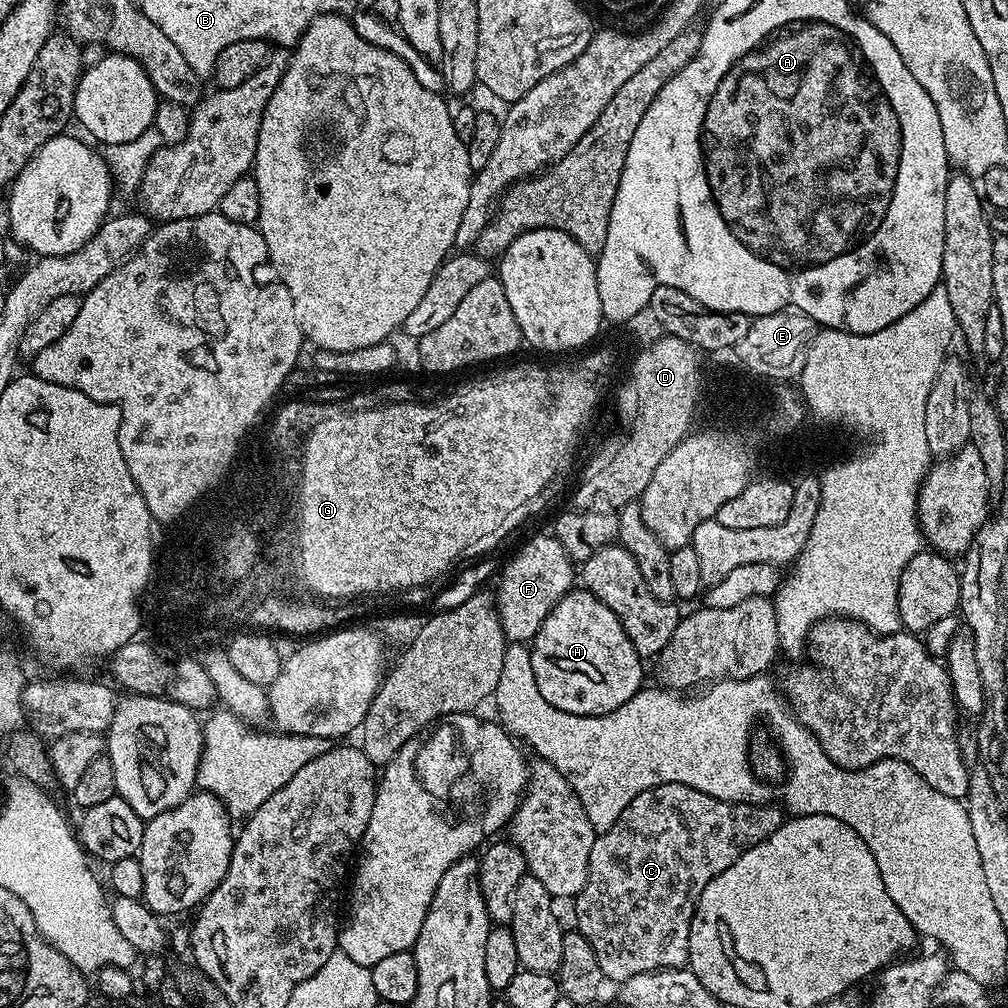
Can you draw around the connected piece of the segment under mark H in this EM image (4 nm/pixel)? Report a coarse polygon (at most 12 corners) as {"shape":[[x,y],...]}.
{"shape":[[566,593],[530,647],[538,690],[604,716],[645,683],[618,614]]}

